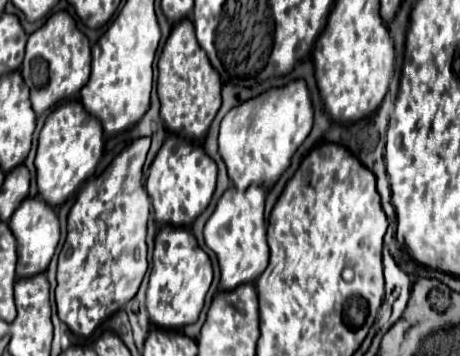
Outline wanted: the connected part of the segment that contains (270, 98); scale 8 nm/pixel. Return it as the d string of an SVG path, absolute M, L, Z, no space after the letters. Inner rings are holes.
M304 80L288 82L282 88L270 88L256 98L232 108L220 122L220 156L226 162L228 176L242 192L250 184L274 186L288 168L292 154L312 130L312 102Z

